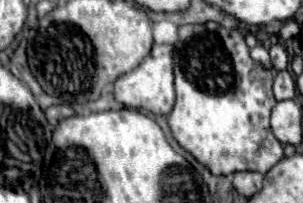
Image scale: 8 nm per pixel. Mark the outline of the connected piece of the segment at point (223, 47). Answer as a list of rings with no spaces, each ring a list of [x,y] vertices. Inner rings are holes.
[[[204,23],[204,25],[184,25],[180,27],[180,41],[174,47],[174,85],[176,85],[176,105],[168,117],[168,125],[170,131],[174,135],[174,139],[180,143],[180,147],[188,153],[192,153],[196,157],[198,163],[206,165],[210,169],[212,175],[232,175],[238,171],[258,171],[262,175],[268,173],[268,169],[272,169],[272,165],[276,165],[276,161],[284,159],[284,145],[280,141],[276,141],[268,121],[270,121],[270,113],[272,113],[272,105],[276,105],[276,99],[272,95],[272,81],[274,81],[274,73],[270,69],[266,69],[264,65],[256,63],[250,53],[248,53],[248,45],[244,41],[244,37],[236,31],[236,29],[224,29],[220,23]]]

